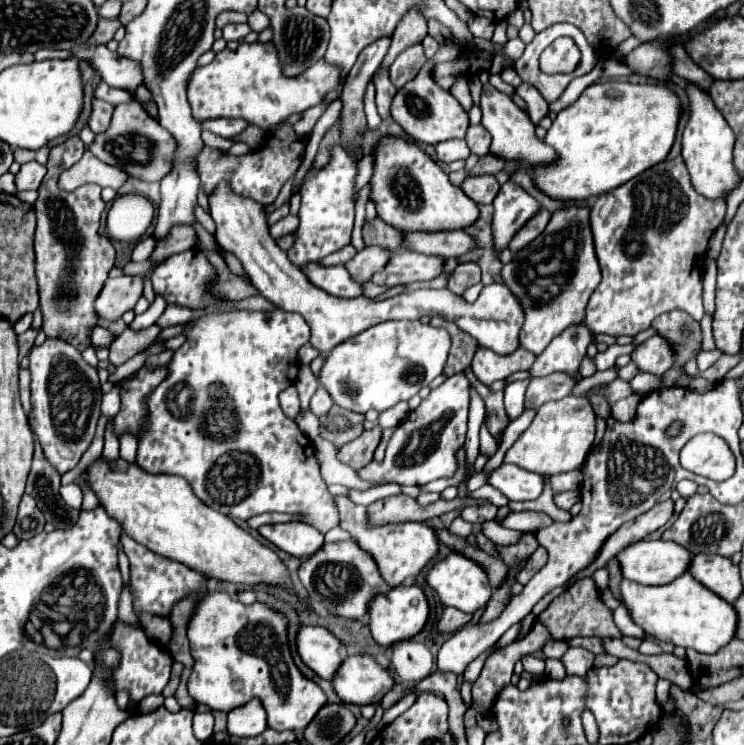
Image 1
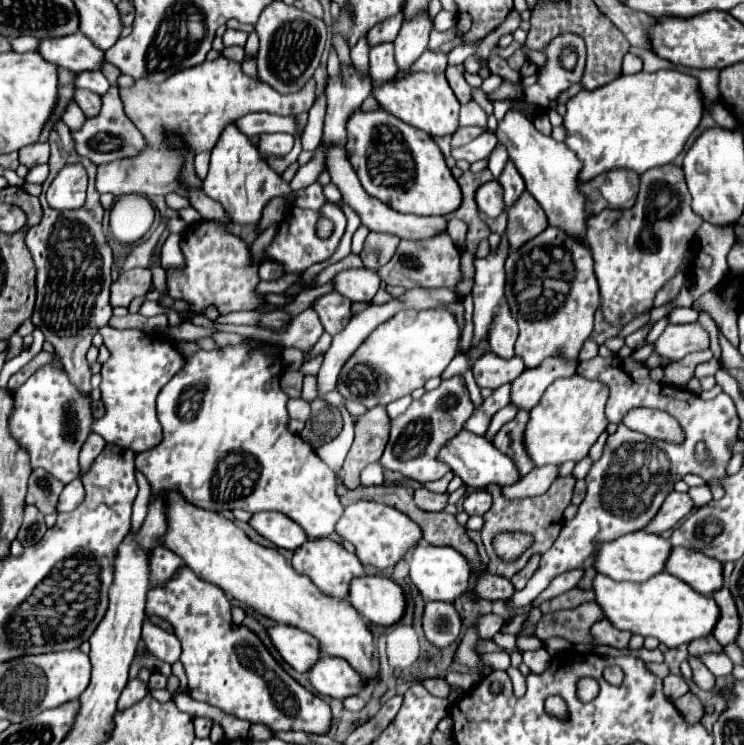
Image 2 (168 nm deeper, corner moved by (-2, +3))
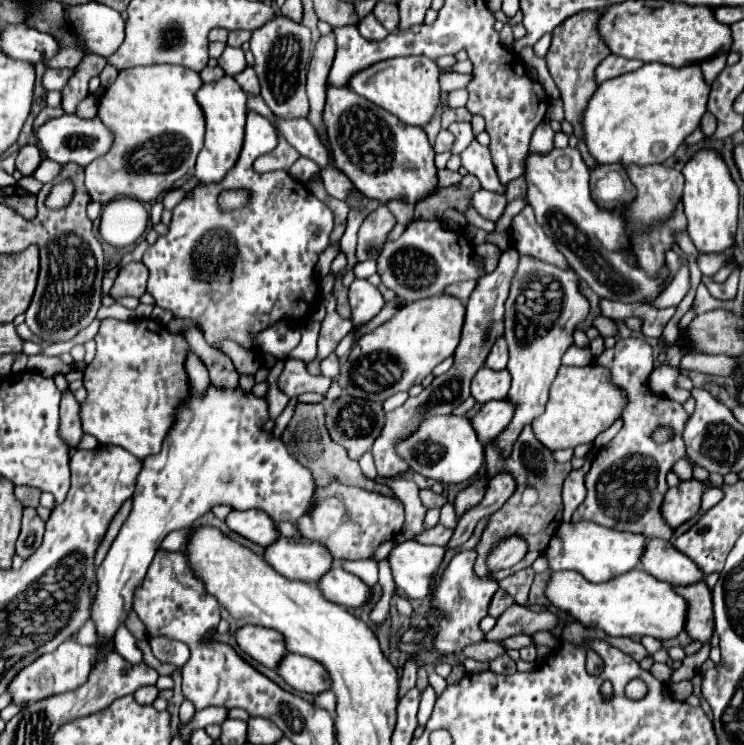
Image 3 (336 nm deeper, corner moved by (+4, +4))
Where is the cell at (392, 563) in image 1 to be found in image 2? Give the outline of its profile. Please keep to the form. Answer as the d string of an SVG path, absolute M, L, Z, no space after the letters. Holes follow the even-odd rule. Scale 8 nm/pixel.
M358 501L348 505L336 525L336 533L356 547L356 555L362 563L368 563L378 571L394 567L422 541L420 527L408 515L402 515L394 507L386 507L374 501Z

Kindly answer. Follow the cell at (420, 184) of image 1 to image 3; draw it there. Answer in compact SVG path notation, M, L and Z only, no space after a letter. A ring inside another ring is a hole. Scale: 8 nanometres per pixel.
M326 86L322 122L336 166L364 196L380 202L404 198L416 204L436 188L434 150L420 126L404 124L394 114L352 92L348 86Z

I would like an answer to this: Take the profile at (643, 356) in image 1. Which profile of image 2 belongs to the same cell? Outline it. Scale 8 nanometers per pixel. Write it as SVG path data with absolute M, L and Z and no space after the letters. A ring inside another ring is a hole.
M700 323L668 325L664 333L656 339L654 353L668 361L680 361L684 355L706 347L708 347L708 333L700 327Z

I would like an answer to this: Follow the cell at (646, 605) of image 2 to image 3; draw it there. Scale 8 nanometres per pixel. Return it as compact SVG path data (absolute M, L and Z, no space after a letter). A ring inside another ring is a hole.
M640 568L600 584L592 584L576 572L552 572L544 594L552 606L570 614L582 626L604 630L608 636L676 638L684 630L688 610L684 598L680 598L668 582L660 582Z

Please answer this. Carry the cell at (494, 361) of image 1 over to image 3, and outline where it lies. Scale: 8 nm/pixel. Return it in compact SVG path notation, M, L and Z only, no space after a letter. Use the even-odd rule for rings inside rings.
M482 366L472 380L472 396L478 404L486 404L490 400L504 400L510 386L508 370L488 370Z

